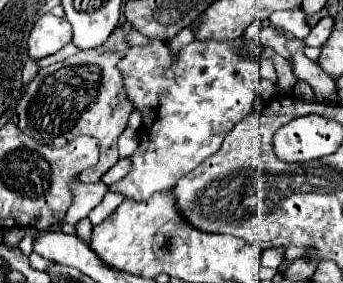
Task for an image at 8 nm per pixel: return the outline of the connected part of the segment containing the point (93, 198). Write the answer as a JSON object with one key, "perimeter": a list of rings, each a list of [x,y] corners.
{"perimeter":[[[78,179],[72,183],[72,191],[74,191],[74,203],[68,209],[66,219],[62,220],[60,225],[53,225],[49,231],[58,231],[64,223],[76,225],[78,221],[86,219],[88,213],[102,201],[102,197],[108,193],[108,185],[106,183],[80,183]]]}

